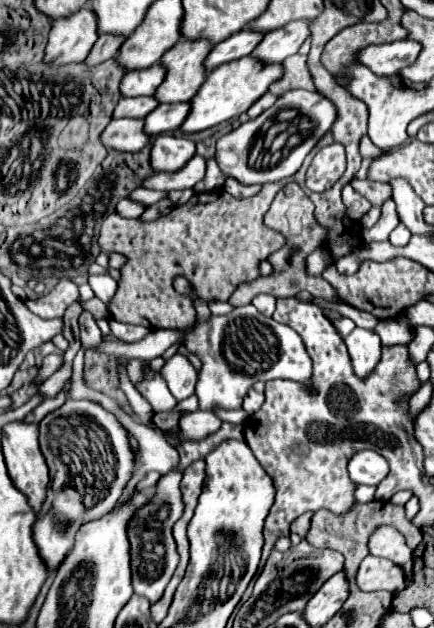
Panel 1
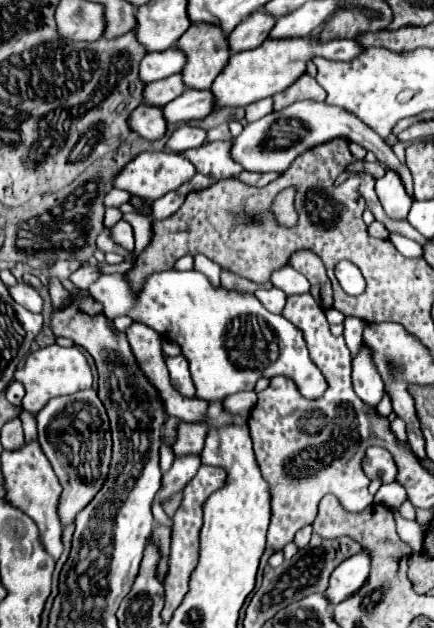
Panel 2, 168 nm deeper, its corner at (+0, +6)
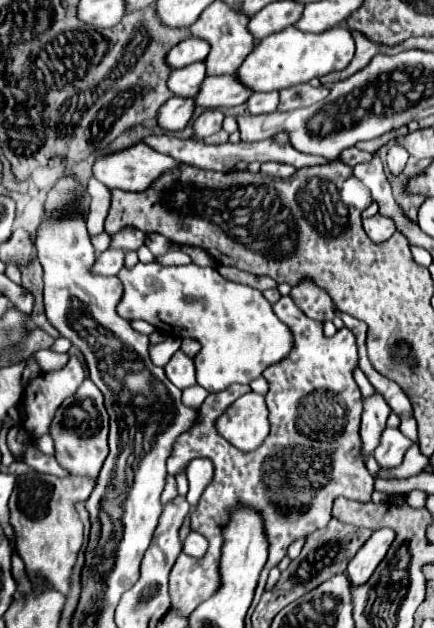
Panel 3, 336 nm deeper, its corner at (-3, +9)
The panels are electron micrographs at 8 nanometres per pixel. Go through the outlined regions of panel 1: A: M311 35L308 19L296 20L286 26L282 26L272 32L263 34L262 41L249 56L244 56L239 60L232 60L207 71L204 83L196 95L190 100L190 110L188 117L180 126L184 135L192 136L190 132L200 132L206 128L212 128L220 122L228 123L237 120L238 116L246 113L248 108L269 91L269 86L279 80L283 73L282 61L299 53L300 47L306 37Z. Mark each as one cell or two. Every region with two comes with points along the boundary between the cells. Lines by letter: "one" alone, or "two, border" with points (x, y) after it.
A: two, border (248, 56), (264, 63), (280, 64)

